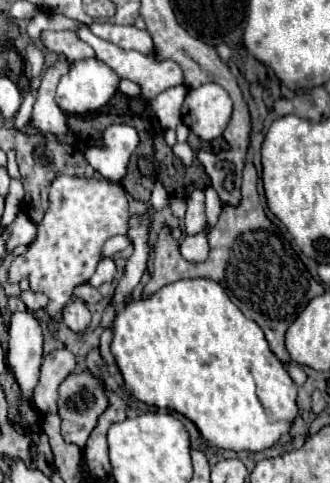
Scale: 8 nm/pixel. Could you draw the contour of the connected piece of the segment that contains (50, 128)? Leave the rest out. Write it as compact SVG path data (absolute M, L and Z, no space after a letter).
M58 61L54 67L50 67L46 71L42 85L38 89L38 99L34 103L34 113L32 113L32 121L30 121L42 133L52 133L56 137L62 137L68 133L66 117L54 101L56 83L68 71L68 65L70 65L70 61Z

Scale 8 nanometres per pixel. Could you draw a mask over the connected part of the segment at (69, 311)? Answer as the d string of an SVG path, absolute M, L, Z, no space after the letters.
M72 299L62 311L62 319L72 331L84 331L90 325L90 317L90 311L80 299Z

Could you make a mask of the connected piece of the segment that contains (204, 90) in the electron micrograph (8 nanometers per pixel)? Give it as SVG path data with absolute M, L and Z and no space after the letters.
M206 83L186 93L182 117L188 129L202 141L222 137L232 115L230 95L216 83Z

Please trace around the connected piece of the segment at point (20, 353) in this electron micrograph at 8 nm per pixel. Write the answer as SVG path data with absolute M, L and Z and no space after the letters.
M28 311L12 315L6 361L8 361L14 377L16 377L16 383L20 385L20 393L22 393L22 403L18 407L18 415L20 415L18 423L20 423L22 429L28 429L28 427L32 427L38 421L38 415L36 415L36 411L32 407L32 393L34 393L34 387L38 383L40 363L42 363L42 327Z

